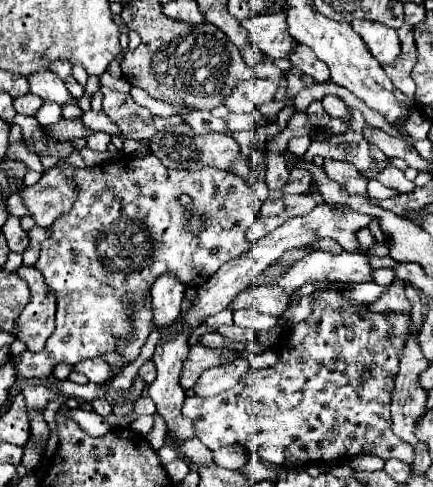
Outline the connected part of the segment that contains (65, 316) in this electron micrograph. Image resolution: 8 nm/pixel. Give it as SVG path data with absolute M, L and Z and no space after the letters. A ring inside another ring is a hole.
M154 153L146 157L108 161L84 169L76 169L68 161L60 161L58 167L62 167L66 177L76 185L78 197L72 209L58 217L58 221L54 221L50 237L40 243L40 259L36 263L36 269L44 275L44 281L56 293L56 331L50 335L42 353L22 355L22 361L18 363L18 375L26 379L50 377L54 365L58 363L76 365L82 359L114 353L116 339L128 337L132 331L132 305L138 305L150 291L154 277L158 277L158 273L170 271L184 285L202 285L224 263L246 253L252 247L246 241L246 229L254 225L258 209L262 205L262 201L254 195L250 183L244 177L234 175L232 171L216 167L202 167L196 171L168 169L160 163L158 157L154 157ZM182 193L188 193L194 201L192 217L198 217L200 235L192 235L190 223L184 223L182 205L178 201Z

